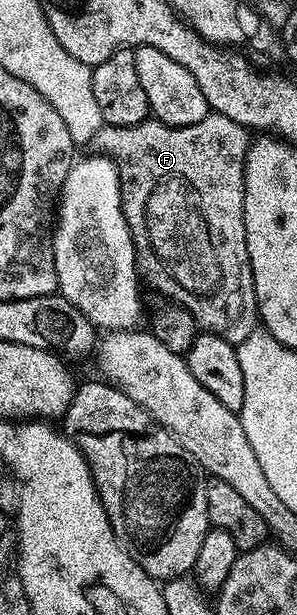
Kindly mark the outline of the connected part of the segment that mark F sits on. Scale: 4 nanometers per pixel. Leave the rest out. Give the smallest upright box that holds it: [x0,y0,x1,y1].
[93,112,259,344]

